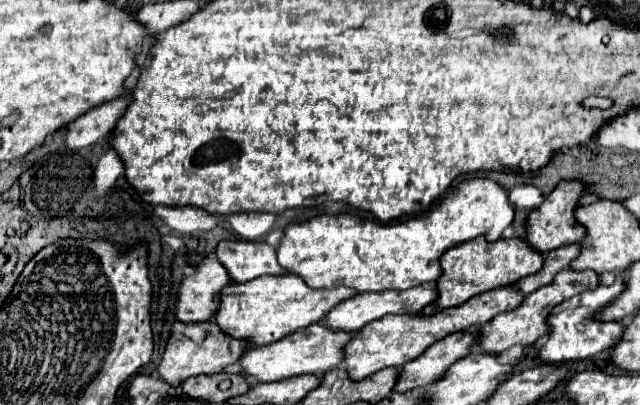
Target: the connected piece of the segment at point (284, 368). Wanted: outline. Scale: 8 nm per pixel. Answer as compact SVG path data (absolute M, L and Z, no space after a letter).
M325 323L309 325L277 343L263 345L263 347L251 347L245 357L241 357L243 373L249 377L255 377L259 381L279 381L287 377L297 377L305 373L313 375L325 375L333 367L341 365L345 359L345 345L353 339L353 333L349 331L333 331Z

